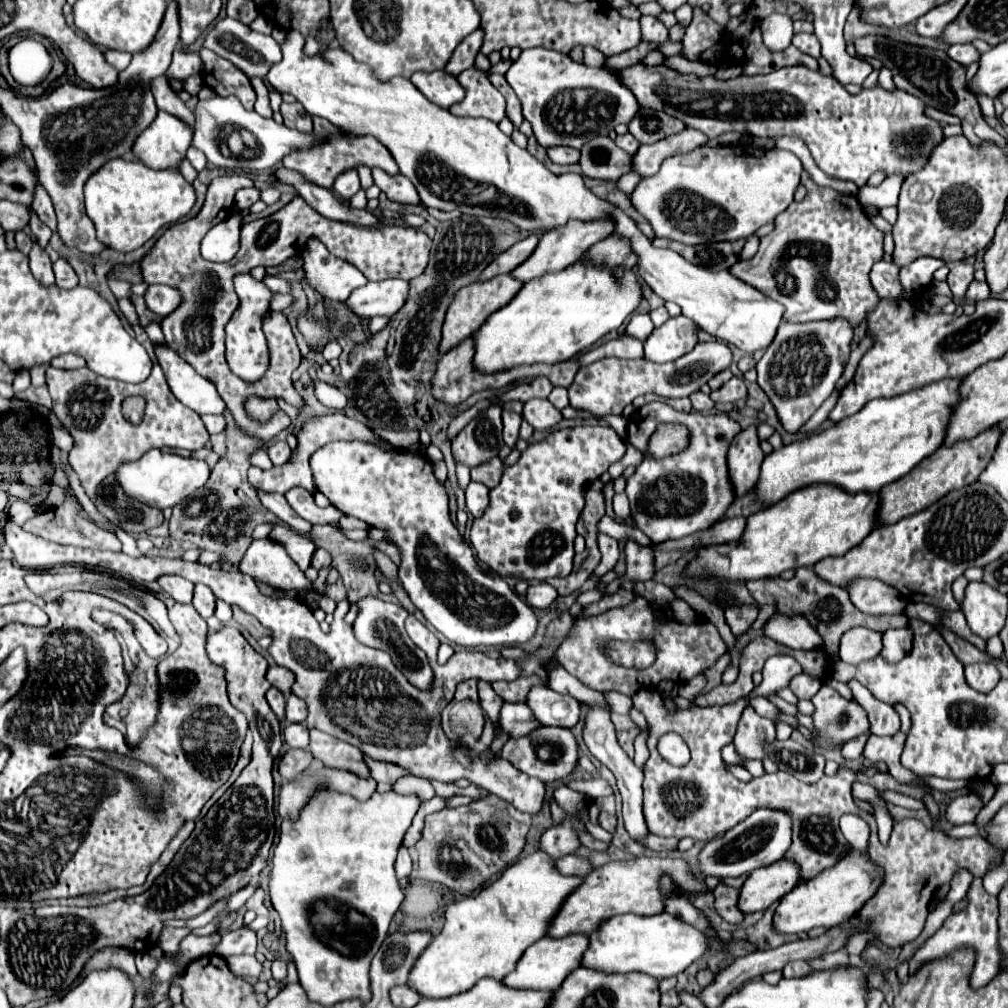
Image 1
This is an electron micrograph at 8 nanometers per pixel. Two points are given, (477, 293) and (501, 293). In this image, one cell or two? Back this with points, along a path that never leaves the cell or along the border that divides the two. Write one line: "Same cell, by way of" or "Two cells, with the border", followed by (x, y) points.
Same cell, by way of (491, 299)

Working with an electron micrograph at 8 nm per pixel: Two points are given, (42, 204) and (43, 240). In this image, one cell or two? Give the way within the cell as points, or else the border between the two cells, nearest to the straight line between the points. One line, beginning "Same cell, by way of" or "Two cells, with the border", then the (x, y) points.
Two cells, with the border (31, 209), (42, 222), (45, 222), (45, 225), (54, 234)

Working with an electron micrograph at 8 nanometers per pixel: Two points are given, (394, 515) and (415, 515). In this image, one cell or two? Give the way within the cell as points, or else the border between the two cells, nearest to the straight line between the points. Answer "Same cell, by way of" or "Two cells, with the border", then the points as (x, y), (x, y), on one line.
Same cell, by way of (404, 511)

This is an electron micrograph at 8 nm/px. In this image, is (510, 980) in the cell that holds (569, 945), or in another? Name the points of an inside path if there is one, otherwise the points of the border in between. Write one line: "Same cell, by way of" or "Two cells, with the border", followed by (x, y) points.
Same cell, by way of (560, 962)

